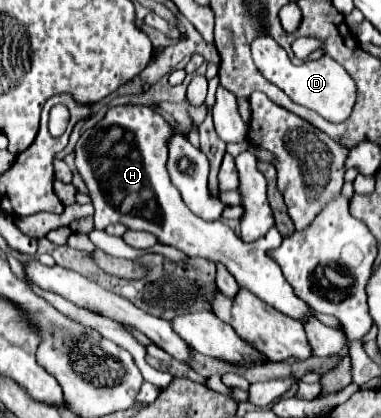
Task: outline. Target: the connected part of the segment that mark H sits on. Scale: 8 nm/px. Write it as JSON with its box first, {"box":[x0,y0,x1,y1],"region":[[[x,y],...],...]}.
{"box":[75,104,315,324],"region":[[[145,104],[113,106],[107,110],[107,114],[101,122],[97,122],[93,128],[89,128],[81,134],[81,138],[75,146],[75,164],[77,164],[77,170],[89,188],[91,200],[93,200],[95,228],[103,230],[105,226],[119,222],[119,224],[125,224],[129,230],[151,232],[159,240],[159,244],[179,248],[187,256],[199,256],[199,258],[211,260],[215,264],[221,262],[233,274],[239,288],[247,288],[257,298],[261,298],[265,304],[269,304],[275,310],[305,324],[307,318],[315,316],[311,306],[305,304],[303,300],[299,300],[299,296],[295,296],[293,288],[283,278],[279,264],[275,264],[275,260],[271,260],[271,256],[269,256],[269,252],[279,248],[279,244],[281,244],[281,234],[277,232],[277,228],[271,228],[271,232],[267,232],[263,238],[247,244],[241,238],[237,238],[233,234],[233,230],[229,226],[225,226],[221,220],[219,222],[205,222],[205,220],[197,218],[191,210],[185,208],[185,204],[183,204],[177,188],[171,184],[167,168],[165,168],[167,146],[169,146],[169,140],[173,134],[175,134],[175,128],[155,108],[145,106]]]}

